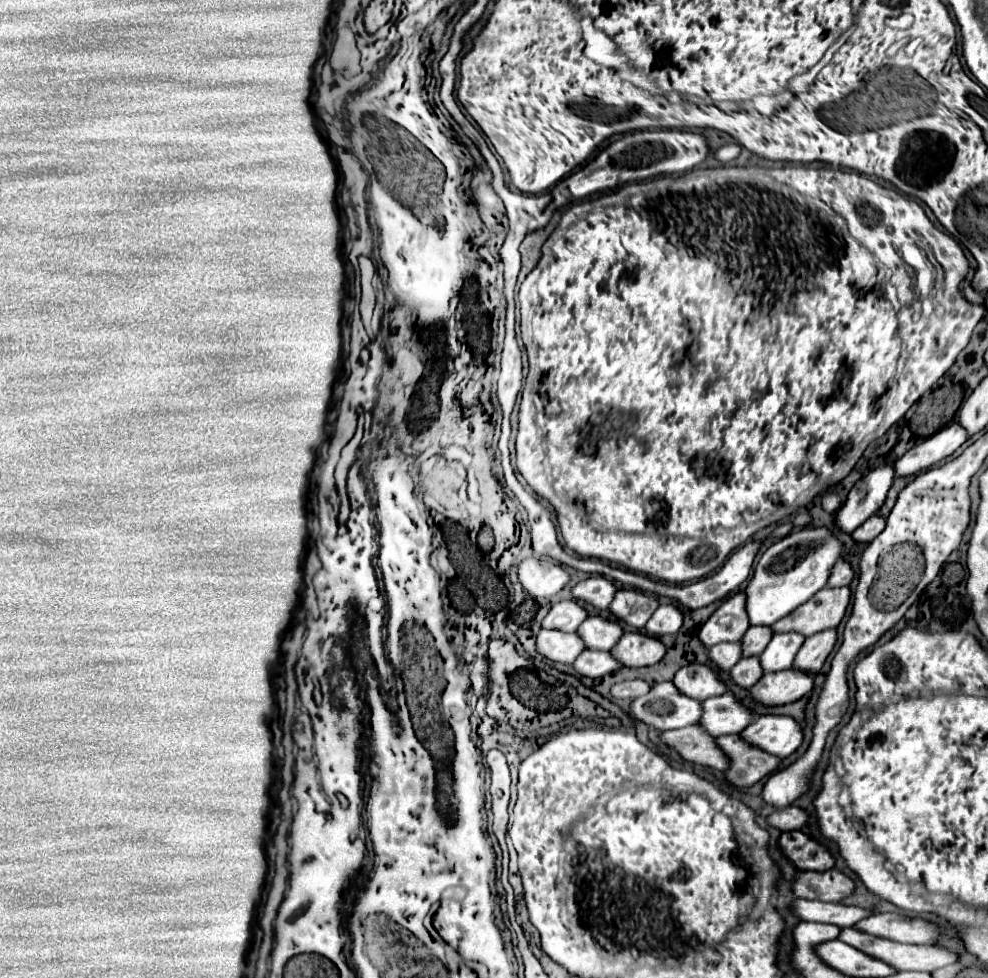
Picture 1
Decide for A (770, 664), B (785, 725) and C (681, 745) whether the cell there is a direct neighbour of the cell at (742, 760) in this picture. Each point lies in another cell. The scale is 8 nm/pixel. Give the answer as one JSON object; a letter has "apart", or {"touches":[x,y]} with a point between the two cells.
{"A":"apart","B":{"touches":[758,747]},"C":{"touches":[725,753]}}

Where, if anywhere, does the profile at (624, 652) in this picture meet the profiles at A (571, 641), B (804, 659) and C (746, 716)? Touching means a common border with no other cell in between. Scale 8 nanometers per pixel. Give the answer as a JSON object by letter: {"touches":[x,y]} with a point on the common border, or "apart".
{"A":"apart","B":"apart","C":"apart"}

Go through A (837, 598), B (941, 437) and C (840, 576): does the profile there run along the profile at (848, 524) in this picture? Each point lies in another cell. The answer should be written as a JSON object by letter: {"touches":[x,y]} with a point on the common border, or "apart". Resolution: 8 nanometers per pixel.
{"A":"apart","B":{"touches":[894,470]},"C":"apart"}

